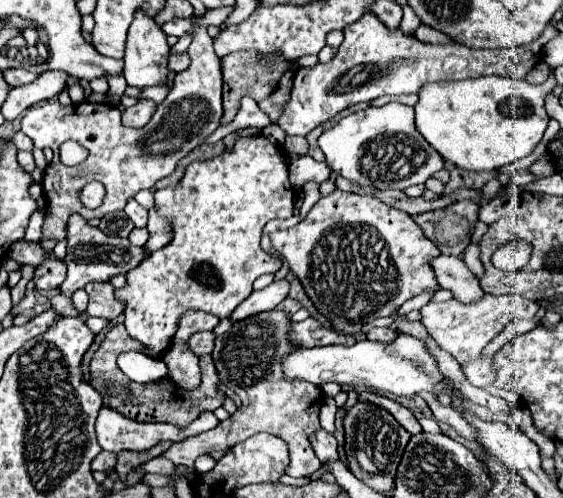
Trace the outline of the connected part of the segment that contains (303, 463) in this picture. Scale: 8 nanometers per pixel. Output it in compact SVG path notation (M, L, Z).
M273 309L269 313L259 313L255 317L247 317L243 321L233 323L227 335L223 333L215 339L213 361L219 371L219 379L223 385L237 391L243 405L227 421L221 421L219 427L205 431L201 435L189 437L181 443L173 443L171 449L163 453L169 461L191 469L193 461L199 455L205 455L211 451L227 451L229 447L249 439L251 435L267 431L271 435L281 437L289 447L291 463L287 467L287 475L294 478L308 477L321 467L321 461L315 457L309 445L309 435L313 435L321 427L319 407L323 405L323 399L321 399L323 391L321 387L311 383L283 381L281 359L291 349L295 349L287 341L289 327L291 327L289 315Z

